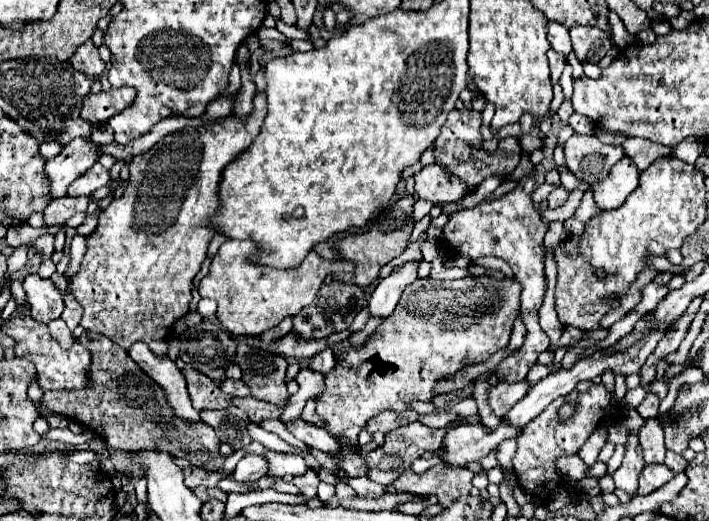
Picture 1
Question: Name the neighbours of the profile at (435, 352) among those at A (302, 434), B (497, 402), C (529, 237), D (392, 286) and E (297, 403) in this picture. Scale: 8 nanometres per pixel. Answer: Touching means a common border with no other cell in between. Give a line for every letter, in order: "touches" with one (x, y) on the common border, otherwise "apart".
A: touches (327, 432)
B: apart
C: touches (521, 293)
D: touches (393, 310)
E: touches (324, 386)

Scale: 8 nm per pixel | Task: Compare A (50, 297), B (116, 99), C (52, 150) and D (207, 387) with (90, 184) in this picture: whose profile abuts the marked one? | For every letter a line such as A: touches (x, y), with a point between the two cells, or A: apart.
A: apart
B: apart
C: apart
D: apart

